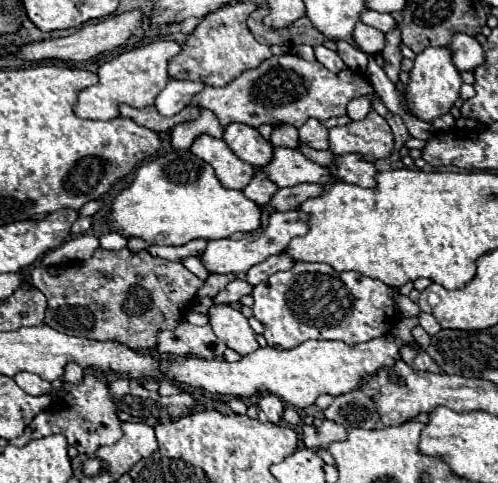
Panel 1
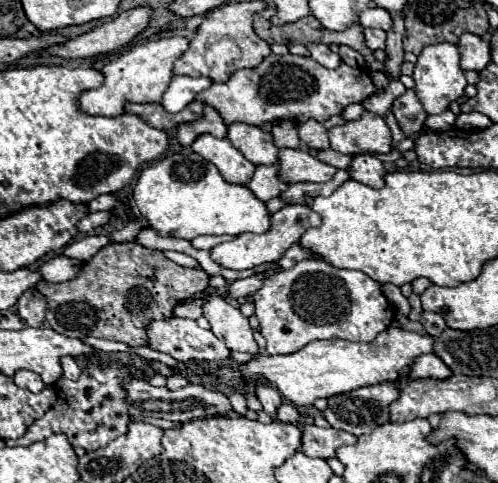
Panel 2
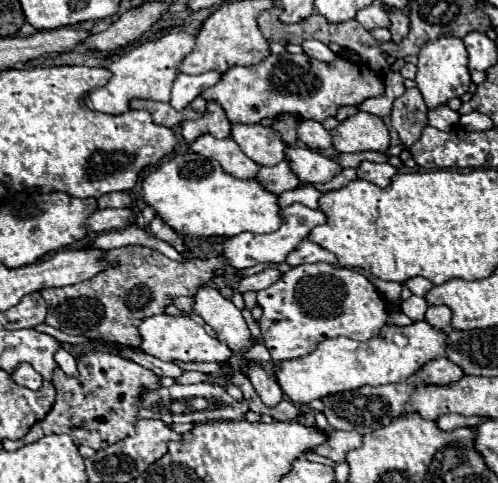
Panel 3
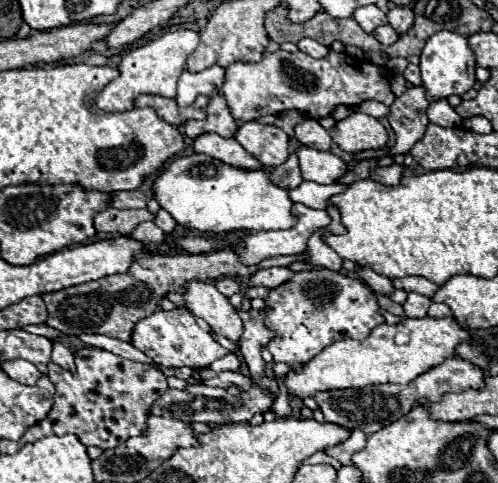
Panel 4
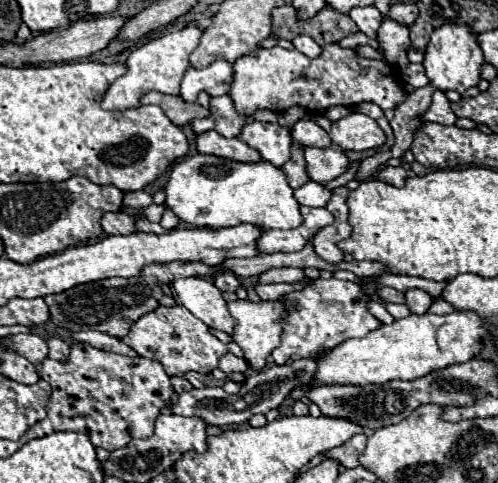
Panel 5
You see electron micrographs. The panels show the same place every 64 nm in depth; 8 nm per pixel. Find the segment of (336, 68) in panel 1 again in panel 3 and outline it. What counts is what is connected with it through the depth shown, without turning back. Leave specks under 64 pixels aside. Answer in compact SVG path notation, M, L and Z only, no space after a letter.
M306 40L306 42L302 44L302 48L304 48L304 52L306 52L308 56L312 56L312 58L316 58L316 60L320 60L320 62L332 64L332 62L336 60L336 54L334 54L326 44L322 44L322 42L318 42L318 40Z

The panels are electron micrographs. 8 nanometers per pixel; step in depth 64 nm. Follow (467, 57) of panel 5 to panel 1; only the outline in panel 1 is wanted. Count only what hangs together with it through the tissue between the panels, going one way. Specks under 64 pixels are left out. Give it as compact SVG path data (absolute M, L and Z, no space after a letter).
M426 48L424 52L420 52L414 58L414 66L410 70L410 80L404 88L406 110L412 116L416 116L418 120L432 122L434 118L440 118L446 112L450 112L456 98L460 96L458 94L460 86L462 86L462 78L460 78L460 72L456 70L456 66L452 64L452 52L448 52L448 48Z

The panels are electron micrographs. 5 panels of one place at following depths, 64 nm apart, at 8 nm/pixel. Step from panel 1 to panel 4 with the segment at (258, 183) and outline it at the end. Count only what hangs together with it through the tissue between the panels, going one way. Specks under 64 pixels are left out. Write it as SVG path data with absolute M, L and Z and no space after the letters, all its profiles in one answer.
M294 152L288 156L286 162L282 162L276 168L270 168L268 172L270 172L270 182L276 184L276 186L280 186L280 188L292 190L292 188L298 188L302 184L300 166L298 166L298 160L296 160Z

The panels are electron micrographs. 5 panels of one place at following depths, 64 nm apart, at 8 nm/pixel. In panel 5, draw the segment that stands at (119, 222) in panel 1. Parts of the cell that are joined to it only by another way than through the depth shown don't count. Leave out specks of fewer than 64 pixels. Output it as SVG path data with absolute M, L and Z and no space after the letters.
M196 154L172 166L164 186L166 208L170 208L182 222L196 228L232 228L238 224L252 224L256 228L290 230L300 226L300 204L286 176L278 166L264 160L256 164L242 164L218 156Z

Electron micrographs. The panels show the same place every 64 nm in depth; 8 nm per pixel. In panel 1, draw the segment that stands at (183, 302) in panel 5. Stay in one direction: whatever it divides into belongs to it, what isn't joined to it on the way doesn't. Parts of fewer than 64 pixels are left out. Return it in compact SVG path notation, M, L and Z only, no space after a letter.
M212 306L208 318L214 334L240 356L252 354L258 348L256 334L240 310L232 306Z

